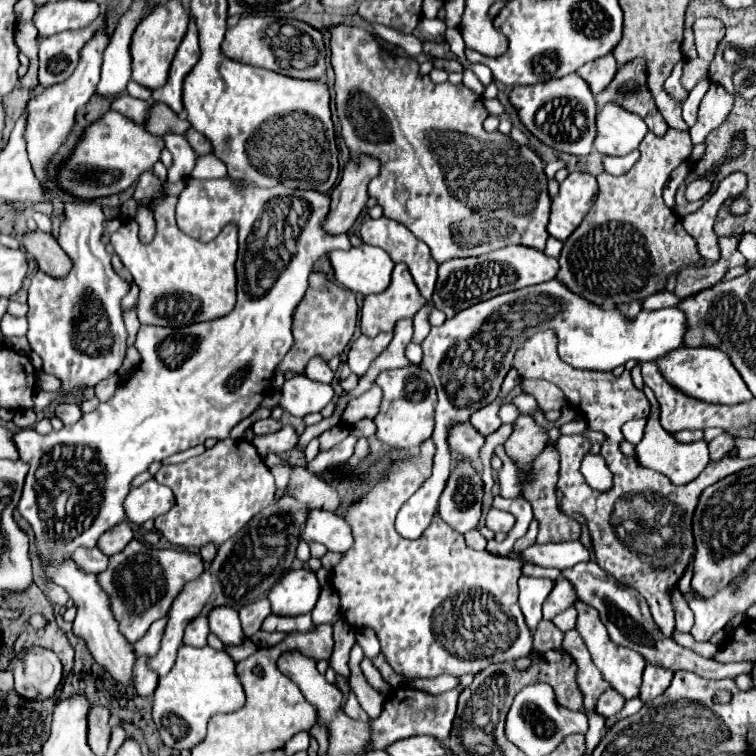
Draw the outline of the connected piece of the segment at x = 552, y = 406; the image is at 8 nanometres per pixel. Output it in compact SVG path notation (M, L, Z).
M522 379L522 389L530 395L534 395L534 399L538 401L538 407L548 413L548 411L558 411L562 409L562 405L566 405L566 399L564 399L564 393L552 385L552 383L546 383L546 381L528 381L528 379Z

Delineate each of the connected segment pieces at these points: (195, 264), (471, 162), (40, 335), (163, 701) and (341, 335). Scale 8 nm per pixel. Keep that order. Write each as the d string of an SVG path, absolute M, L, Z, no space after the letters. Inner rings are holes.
M166 195L160 203L150 205L154 221L156 221L156 235L150 243L142 243L138 239L138 223L134 219L126 219L118 231L110 235L110 243L116 255L122 259L124 267L132 273L134 283L140 287L136 313L142 325L160 325L160 327L186 327L196 321L212 321L218 317L228 315L236 303L236 273L234 261L238 251L238 227L236 223L228 223L216 239L210 243L200 243L174 225L174 209L176 197Z
M334 27L332 29L332 39L330 39L330 49L332 49L332 67L336 73L336 113L340 119L340 127L342 127L342 137L346 141L346 147L350 149L350 155L354 161L358 161L358 157L362 153L374 157L380 161L380 173L378 177L374 177L368 183L368 195L374 197L378 201L378 205L384 209L384 215L390 219L400 221L402 225L406 225L416 237L420 237L432 251L432 257L438 263L444 263L448 259L454 257L478 257L478 255L486 255L494 249L502 249L506 245L526 245L526 247L534 247L534 249L544 249L546 239L548 239L548 219L550 219L550 195L548 195L548 187L546 187L546 175L544 175L544 163L542 159L528 147L524 145L516 145L510 137L502 135L502 133L486 133L482 127L482 121L486 119L488 111L482 105L482 99L472 93L470 89L466 89L464 85L452 85L452 83L442 83L436 85L430 81L428 75L420 77L418 75L418 61L412 57L390 57L386 55L378 41L364 29L358 27ZM510 189L514 193L514 189L518 189L520 197L512 201L510 197Z
M92 201L66 203L66 219L60 225L58 243L72 259L72 271L64 279L50 279L38 271L28 289L28 343L44 361L46 373L56 373L62 379L58 393L38 391L34 395L34 411L42 411L58 395L70 395L80 387L92 387L100 379L110 377L122 365L126 351L126 327L122 321L120 299L130 285L116 275L110 263L110 253L102 243L104 213Z
M182 645L178 649L172 671L166 677L158 679L152 719L166 747L192 749L200 739L204 739L206 723L214 713L238 711L244 701L246 695L234 673L234 661L224 651L214 651L212 647Z
M312 273L308 279L308 291L302 303L296 307L292 317L292 335L294 345L278 365L276 371L292 371L294 375L304 375L304 367L308 359L320 355L320 359L330 361L336 355L342 355L346 345L350 343L356 327L356 297L348 289L340 289L336 283L328 281L324 273Z

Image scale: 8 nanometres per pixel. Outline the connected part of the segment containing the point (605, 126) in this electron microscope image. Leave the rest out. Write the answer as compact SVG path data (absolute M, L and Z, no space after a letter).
M606 103L596 115L594 149L602 155L626 155L640 145L646 133L648 127L638 115L620 109L616 103Z

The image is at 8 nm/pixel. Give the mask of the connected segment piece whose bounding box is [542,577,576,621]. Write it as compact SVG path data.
M558 577L552 593L550 593L548 599L544 601L544 609L542 609L542 611L544 611L544 619L552 621L552 619L556 617L556 613L572 607L574 601L576 601L576 591L574 591L574 587L570 585L568 579Z

